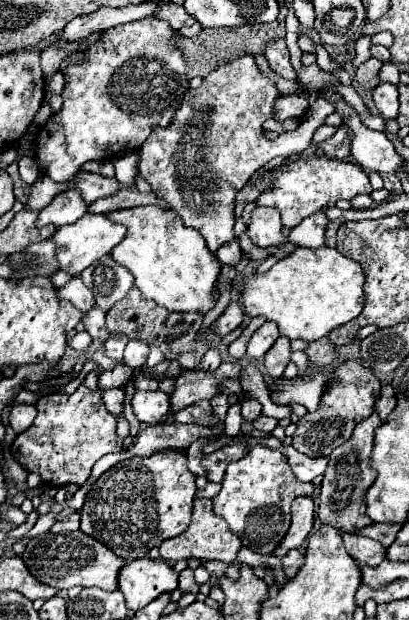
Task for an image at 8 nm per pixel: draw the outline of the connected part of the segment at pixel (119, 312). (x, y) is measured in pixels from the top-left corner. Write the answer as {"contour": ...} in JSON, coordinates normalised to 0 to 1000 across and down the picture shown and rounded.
{"contour":[[[320,463],[315,473],[262,502],[262,531],[271,537],[306,537],[315,540],[315,547],[350,547],[359,553],[384,556],[408,579],[433,579],[447,595],[482,592],[496,569],[511,563],[506,547],[482,550],[491,521],[491,505],[418,505],[374,485],[355,485],[335,463]]]}

